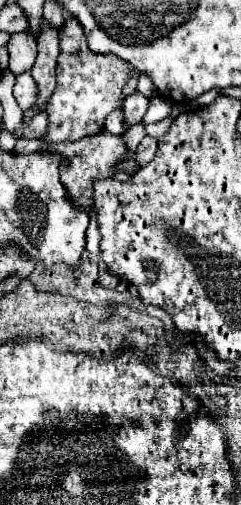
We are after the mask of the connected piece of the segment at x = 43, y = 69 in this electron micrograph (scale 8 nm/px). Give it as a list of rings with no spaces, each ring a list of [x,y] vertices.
[[[42,22],[42,32],[38,38],[38,58],[32,68],[32,76],[38,84],[38,100],[34,108],[44,110],[56,86],[56,65],[58,58],[58,30],[46,26]]]

